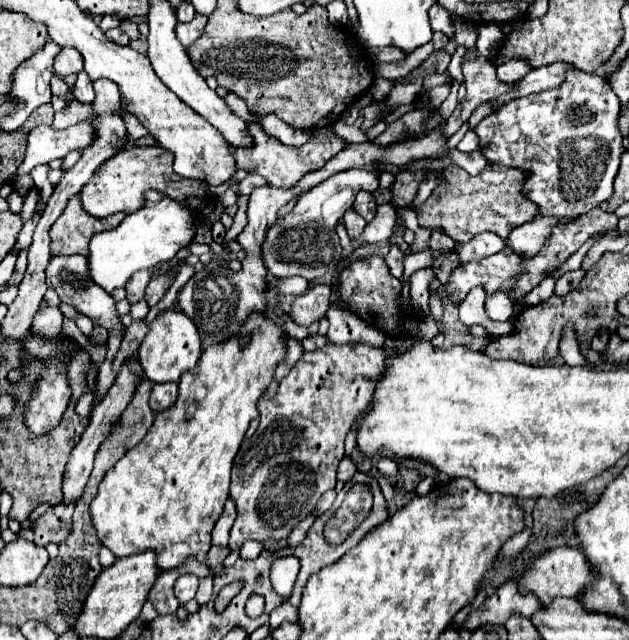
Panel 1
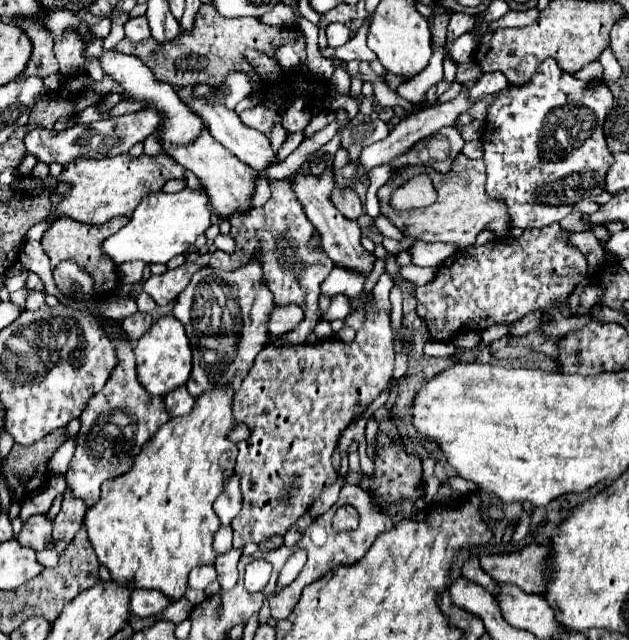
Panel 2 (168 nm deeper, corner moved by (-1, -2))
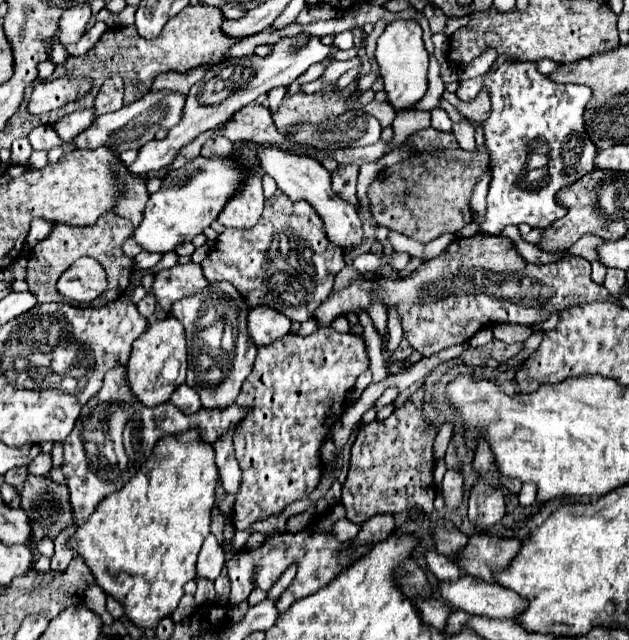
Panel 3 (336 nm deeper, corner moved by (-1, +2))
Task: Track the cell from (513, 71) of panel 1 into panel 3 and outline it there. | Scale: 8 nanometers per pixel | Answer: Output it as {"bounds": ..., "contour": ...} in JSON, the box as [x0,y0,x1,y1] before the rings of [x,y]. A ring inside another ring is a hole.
{"bounds":[456,76,484,102],"contour":[[[478,76],[478,78],[470,78],[470,80],[460,80],[460,82],[458,82],[456,96],[462,101],[469,102],[478,96],[478,92],[482,90],[482,86],[484,86],[482,76]]]}

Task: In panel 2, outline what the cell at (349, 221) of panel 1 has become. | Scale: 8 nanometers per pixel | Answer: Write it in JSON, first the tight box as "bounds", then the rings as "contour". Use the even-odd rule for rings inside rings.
{"bounds":[332,188,362,220],"contour":[[[336,188],[332,192],[332,200],[336,208],[348,218],[348,220],[358,220],[362,214],[362,202],[358,194],[352,188]]]}

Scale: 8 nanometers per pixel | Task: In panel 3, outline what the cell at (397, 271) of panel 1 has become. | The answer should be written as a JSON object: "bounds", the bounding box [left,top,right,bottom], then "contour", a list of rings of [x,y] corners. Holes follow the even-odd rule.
{"bounds":[232,326,370,530],"contour":[[[330,326],[318,328],[306,338],[288,334],[272,342],[270,346],[258,348],[254,368],[248,380],[244,380],[240,396],[236,398],[236,404],[246,406],[248,410],[246,418],[238,424],[238,430],[234,434],[236,460],[242,468],[240,492],[236,494],[232,516],[232,524],[236,530],[246,530],[256,520],[280,514],[290,502],[304,498],[318,486],[322,478],[320,446],[326,434],[330,434],[332,424],[336,424],[336,420],[344,412],[346,392],[354,386],[356,378],[368,370],[368,366],[370,360],[362,336],[350,332],[340,334]]]}

